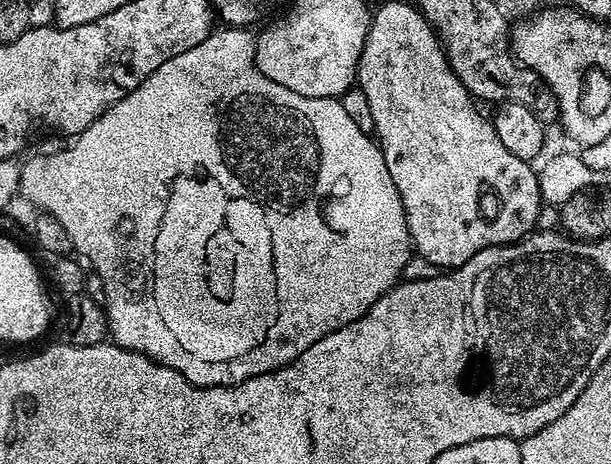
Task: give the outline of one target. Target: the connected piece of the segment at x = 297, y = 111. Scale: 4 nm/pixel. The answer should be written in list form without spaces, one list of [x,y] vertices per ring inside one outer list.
[[[220,28],[208,35],[202,44],[194,44],[186,52],[166,60],[166,64],[159,66],[138,88],[134,88],[125,98],[118,100],[118,104],[106,111],[94,124],[90,124],[78,135],[71,139],[72,147],[69,150],[60,150],[57,154],[48,154],[45,158],[32,158],[27,163],[23,163],[20,189],[21,195],[29,198],[43,213],[49,214],[62,228],[66,228],[66,236],[72,241],[72,249],[81,259],[89,258],[92,266],[96,269],[99,285],[106,288],[106,300],[103,302],[104,312],[108,316],[108,332],[111,341],[117,346],[133,350],[139,354],[145,354],[148,358],[162,363],[166,368],[174,368],[191,386],[236,386],[240,382],[245,382],[247,378],[253,378],[259,374],[269,374],[272,370],[282,368],[299,358],[310,344],[322,340],[330,332],[342,328],[351,322],[357,322],[360,315],[367,312],[383,294],[388,293],[397,282],[401,281],[404,269],[408,266],[408,261],[414,258],[414,247],[412,237],[406,224],[406,212],[402,208],[402,196],[398,188],[394,188],[394,180],[390,180],[390,172],[386,168],[386,160],[380,151],[380,143],[376,141],[372,134],[362,132],[354,120],[342,108],[339,98],[311,98],[310,96],[298,96],[298,92],[290,92],[290,88],[282,88],[282,84],[274,84],[256,66],[256,40],[247,29],[244,28]]]

